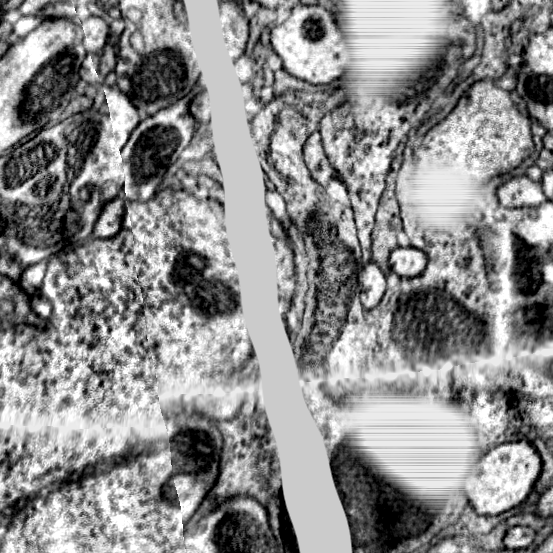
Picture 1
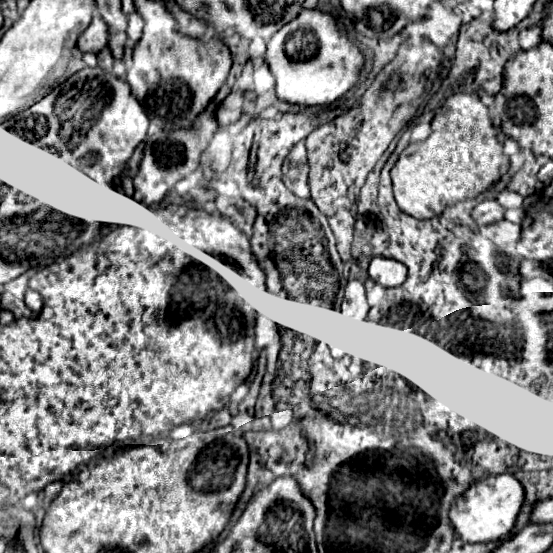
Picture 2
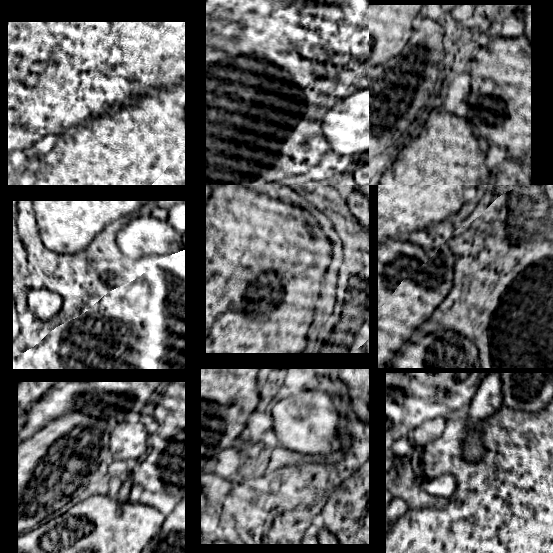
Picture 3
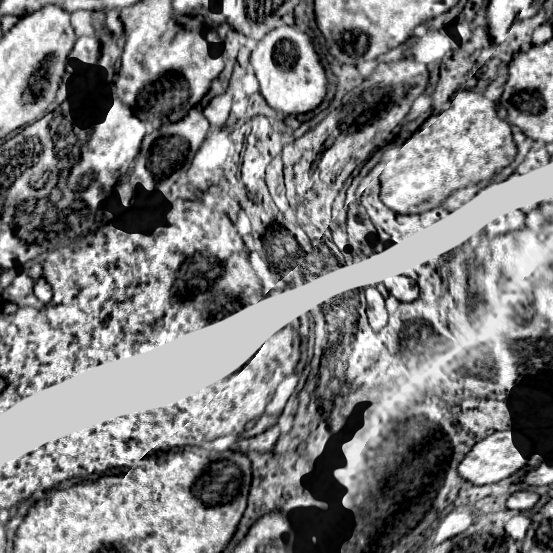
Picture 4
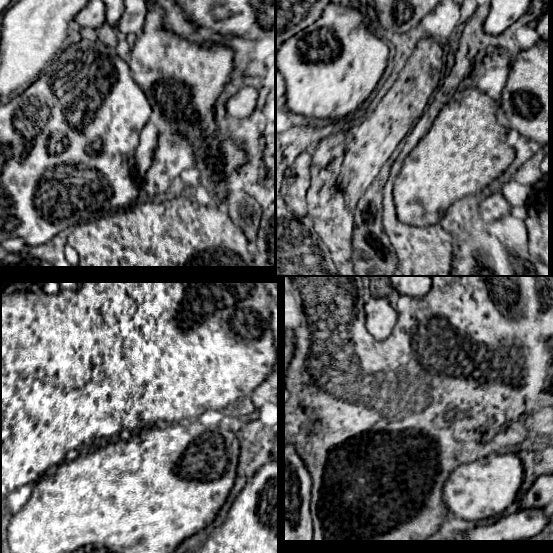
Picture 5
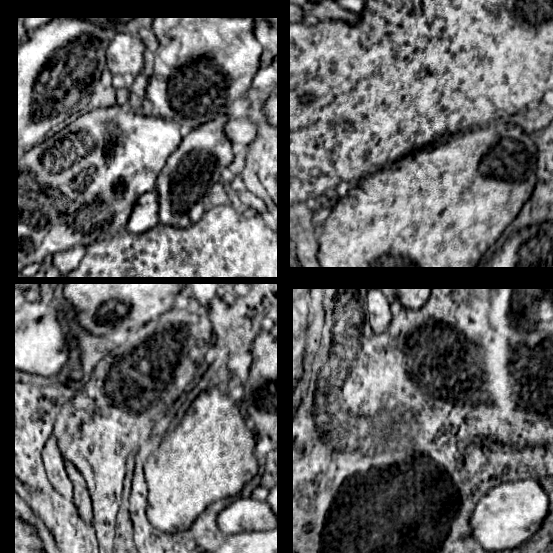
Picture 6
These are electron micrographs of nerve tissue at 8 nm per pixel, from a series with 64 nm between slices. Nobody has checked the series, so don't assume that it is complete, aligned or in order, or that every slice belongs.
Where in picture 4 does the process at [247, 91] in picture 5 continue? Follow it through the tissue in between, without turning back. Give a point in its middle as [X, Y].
[218, 112]

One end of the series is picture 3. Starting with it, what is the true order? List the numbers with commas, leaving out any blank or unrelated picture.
3, 6, 1, 4, 2, 5

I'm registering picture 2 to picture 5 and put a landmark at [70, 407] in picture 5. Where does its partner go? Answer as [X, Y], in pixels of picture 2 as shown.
[44, 422]

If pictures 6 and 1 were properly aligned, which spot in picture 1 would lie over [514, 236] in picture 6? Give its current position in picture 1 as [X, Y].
[203, 523]

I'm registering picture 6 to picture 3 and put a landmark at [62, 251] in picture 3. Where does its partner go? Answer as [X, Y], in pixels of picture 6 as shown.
[165, 530]

